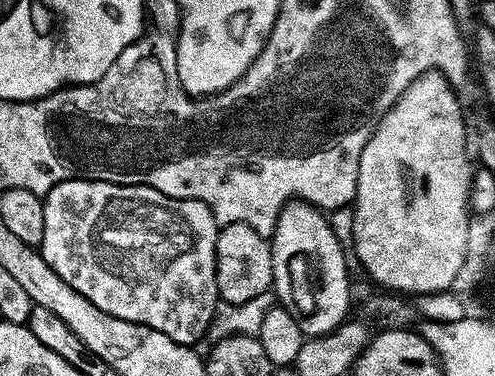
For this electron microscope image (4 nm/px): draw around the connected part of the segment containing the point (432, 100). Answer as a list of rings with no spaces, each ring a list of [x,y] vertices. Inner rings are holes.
[[[425,73],[419,79],[415,79],[403,93],[393,107],[389,109],[387,115],[379,123],[379,127],[367,139],[367,147],[363,147],[363,155],[359,159],[359,179],[357,180],[357,196],[352,203],[354,215],[354,233],[352,256],[355,255],[361,260],[363,268],[369,272],[368,280],[374,286],[380,287],[385,291],[392,291],[400,295],[416,295],[421,293],[435,293],[451,290],[452,279],[455,278],[463,262],[463,257],[467,254],[467,233],[471,210],[469,207],[469,188],[473,182],[475,172],[474,166],[469,166],[471,161],[471,149],[465,146],[465,129],[467,133],[467,117],[461,110],[461,101],[458,90],[454,89],[442,73]]]

